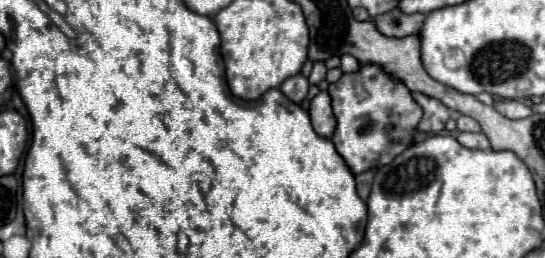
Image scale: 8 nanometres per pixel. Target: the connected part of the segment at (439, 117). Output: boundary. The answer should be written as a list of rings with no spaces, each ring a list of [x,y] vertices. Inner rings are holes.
[[[413,92],[413,98],[423,106],[423,120],[419,122],[419,130],[433,134],[441,132],[449,120],[449,108],[431,96],[423,96],[421,92]]]

